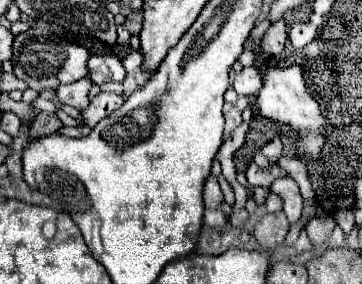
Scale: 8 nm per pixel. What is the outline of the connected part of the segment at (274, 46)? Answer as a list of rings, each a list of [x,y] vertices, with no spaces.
[[[279,20],[275,24],[269,26],[267,34],[263,36],[263,52],[265,56],[277,56],[283,52],[285,46],[285,40],[287,40],[287,28],[285,28],[285,22]]]

